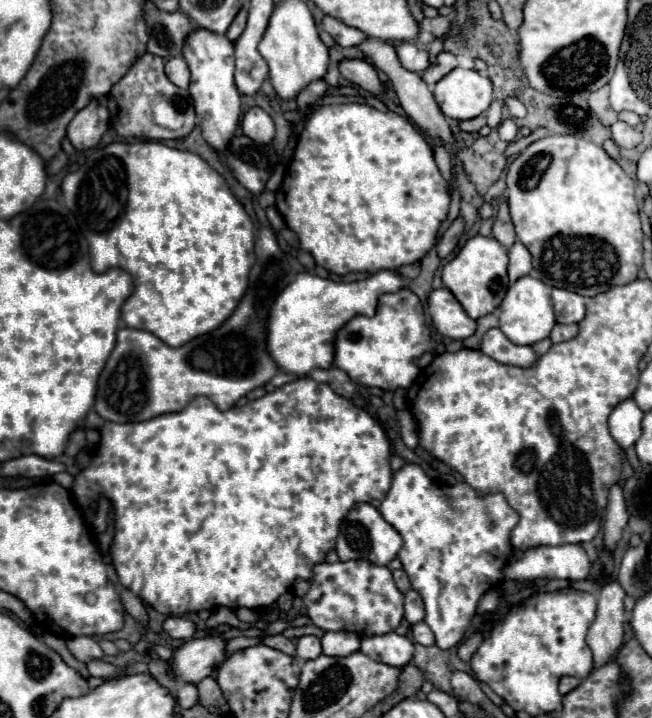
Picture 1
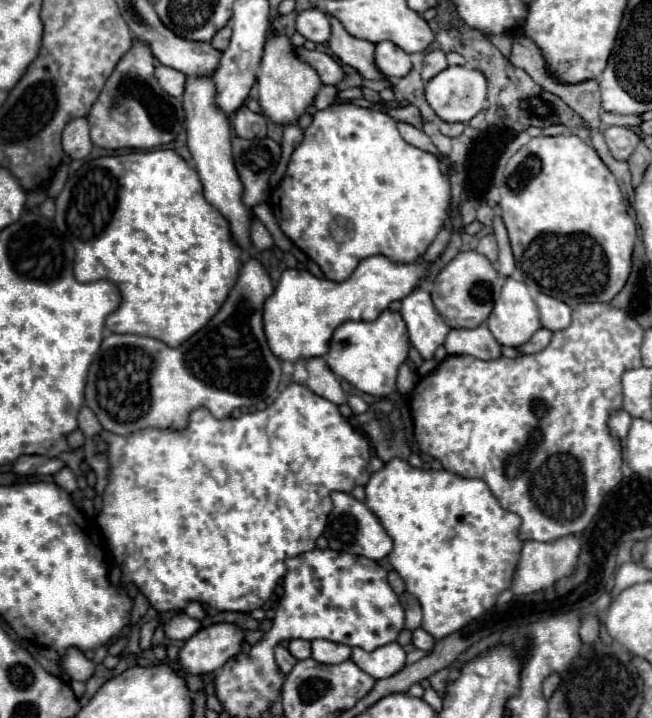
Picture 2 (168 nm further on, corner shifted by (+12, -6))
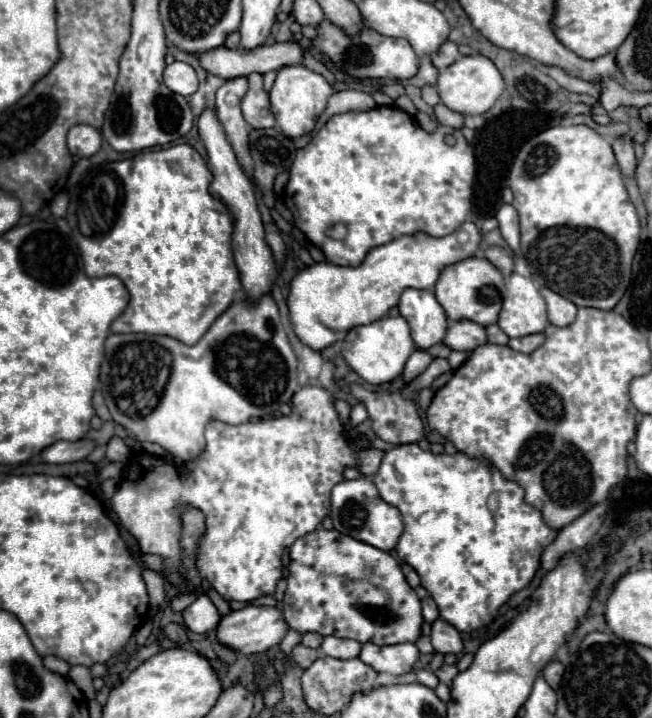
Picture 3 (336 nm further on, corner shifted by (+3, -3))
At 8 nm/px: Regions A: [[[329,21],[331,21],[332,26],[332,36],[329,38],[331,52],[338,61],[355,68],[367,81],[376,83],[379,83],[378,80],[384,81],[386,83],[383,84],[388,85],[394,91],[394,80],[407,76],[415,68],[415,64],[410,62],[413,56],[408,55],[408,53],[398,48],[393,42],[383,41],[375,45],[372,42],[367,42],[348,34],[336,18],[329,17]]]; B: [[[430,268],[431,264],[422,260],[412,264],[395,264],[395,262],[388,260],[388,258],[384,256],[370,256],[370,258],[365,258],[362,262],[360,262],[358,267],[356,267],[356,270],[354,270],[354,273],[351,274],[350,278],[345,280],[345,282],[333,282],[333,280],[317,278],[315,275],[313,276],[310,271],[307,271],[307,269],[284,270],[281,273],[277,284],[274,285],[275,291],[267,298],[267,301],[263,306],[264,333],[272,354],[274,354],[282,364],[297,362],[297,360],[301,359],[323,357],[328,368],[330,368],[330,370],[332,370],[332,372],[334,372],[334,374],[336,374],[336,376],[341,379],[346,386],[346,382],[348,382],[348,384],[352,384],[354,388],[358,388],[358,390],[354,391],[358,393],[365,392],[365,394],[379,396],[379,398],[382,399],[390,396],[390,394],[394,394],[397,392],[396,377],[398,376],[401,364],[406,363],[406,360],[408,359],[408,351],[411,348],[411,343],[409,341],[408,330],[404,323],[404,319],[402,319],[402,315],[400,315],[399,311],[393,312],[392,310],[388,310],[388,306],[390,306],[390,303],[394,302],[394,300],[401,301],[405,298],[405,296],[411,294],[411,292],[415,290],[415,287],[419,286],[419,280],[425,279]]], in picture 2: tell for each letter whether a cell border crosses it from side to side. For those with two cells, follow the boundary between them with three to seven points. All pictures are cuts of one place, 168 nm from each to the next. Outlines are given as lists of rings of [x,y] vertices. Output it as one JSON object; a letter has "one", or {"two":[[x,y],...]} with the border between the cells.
{"A":{"two":[[375,45],[374,60],[377,68],[385,75],[391,76],[394,79]]},"B":{"two":[[387,309],[372,320],[346,320],[341,323],[332,332],[328,350],[322,356]]}}

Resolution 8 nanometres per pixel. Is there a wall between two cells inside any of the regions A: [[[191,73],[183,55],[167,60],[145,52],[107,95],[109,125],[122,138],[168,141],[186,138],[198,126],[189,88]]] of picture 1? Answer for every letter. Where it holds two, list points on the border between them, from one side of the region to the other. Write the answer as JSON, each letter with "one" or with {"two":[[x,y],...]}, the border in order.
{"A":{"two":[[166,60],[164,62],[165,75],[175,85],[186,89]]}}

